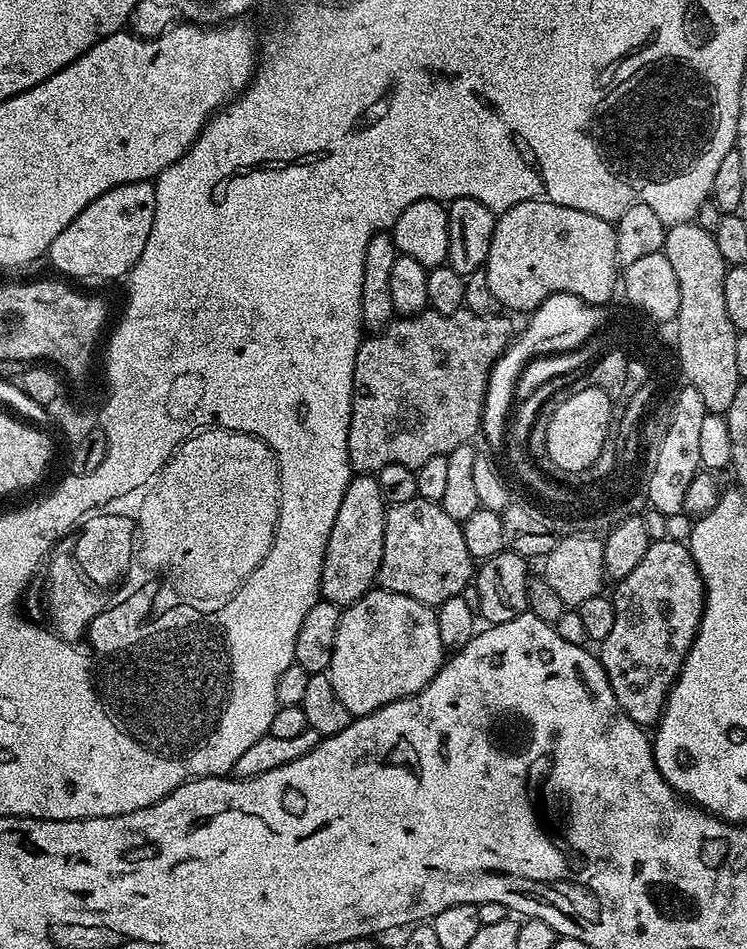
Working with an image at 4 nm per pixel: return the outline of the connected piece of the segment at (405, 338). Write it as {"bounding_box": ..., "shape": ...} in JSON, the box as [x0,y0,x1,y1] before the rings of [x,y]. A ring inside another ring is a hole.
{"bounding_box":[348,310,513,474],"shape":[[[425,310],[419,312],[417,316],[402,316],[393,319],[392,323],[381,328],[378,334],[365,335],[361,339],[356,355],[354,386],[352,387],[352,413],[348,427],[348,460],[352,464],[353,473],[375,474],[382,470],[382,466],[390,466],[391,464],[401,464],[415,470],[420,468],[422,462],[427,462],[429,458],[447,456],[458,446],[475,441],[475,436],[478,436],[482,428],[484,399],[488,397],[488,380],[492,377],[492,368],[513,339],[512,324],[504,317],[504,314],[479,316],[467,310],[461,310],[449,316]]]}

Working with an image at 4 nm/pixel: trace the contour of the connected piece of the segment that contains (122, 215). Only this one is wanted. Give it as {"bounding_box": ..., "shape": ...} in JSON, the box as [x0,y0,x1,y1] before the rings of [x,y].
{"bounding_box":[46,183,155,282],"shape":[[[155,183],[114,186],[114,190],[106,190],[106,194],[90,202],[90,206],[86,206],[86,210],[82,210],[82,214],[54,238],[46,253],[47,259],[52,259],[61,277],[72,282],[127,277],[134,262],[142,258],[142,250],[146,250],[146,238],[150,238],[154,226],[155,205]]]}

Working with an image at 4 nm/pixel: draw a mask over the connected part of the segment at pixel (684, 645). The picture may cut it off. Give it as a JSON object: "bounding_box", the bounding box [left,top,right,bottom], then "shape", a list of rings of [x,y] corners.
{"bounding_box":[598,539,704,726],"shape":[[[667,539],[651,541],[642,562],[638,562],[638,566],[634,566],[634,570],[630,570],[615,588],[616,593],[610,596],[614,606],[614,627],[604,640],[599,641],[598,659],[606,670],[606,678],[614,690],[614,698],[618,698],[620,709],[636,724],[652,726],[659,721],[668,700],[668,691],[678,678],[686,654],[692,649],[698,634],[704,613],[704,583],[687,543]]]}

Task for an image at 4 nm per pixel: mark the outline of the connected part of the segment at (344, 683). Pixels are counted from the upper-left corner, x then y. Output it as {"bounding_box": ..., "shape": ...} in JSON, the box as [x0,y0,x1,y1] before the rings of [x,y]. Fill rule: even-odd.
{"bounding_box":[326,590,446,718],"shape":[[[373,590],[341,611],[338,638],[334,638],[334,654],[330,658],[326,675],[334,686],[334,694],[338,694],[338,699],[342,701],[342,706],[346,706],[346,710],[350,710],[355,718],[422,691],[438,674],[445,659],[446,649],[442,646],[442,638],[438,638],[436,613],[429,605],[406,594]]]}

